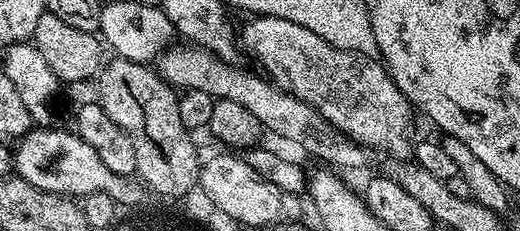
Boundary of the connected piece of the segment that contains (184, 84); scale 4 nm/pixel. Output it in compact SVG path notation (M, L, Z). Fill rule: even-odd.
M192 44L174 45L165 51L159 59L159 73L164 82L176 88L178 91L198 89L207 92L214 100L235 100L235 104L243 104L255 115L255 120L266 131L278 134L289 142L294 142L301 150L306 150L313 158L318 158L318 163L338 171L357 170L365 166L371 158L370 151L359 145L351 136L347 136L331 124L331 120L325 120L311 104L299 100L295 95L280 90L274 82L260 73L252 74L249 70L240 70L240 65L225 62L219 56L215 56L202 46Z

